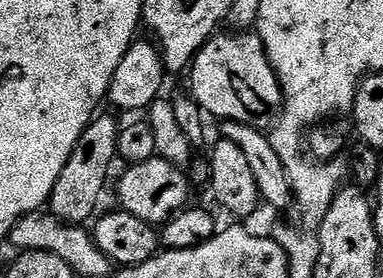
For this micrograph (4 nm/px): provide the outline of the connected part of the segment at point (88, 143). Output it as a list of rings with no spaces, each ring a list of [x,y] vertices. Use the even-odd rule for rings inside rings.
[[[95,115],[90,125],[84,130],[84,134],[80,134],[76,142],[76,150],[72,150],[72,158],[68,158],[64,170],[60,170],[60,178],[56,178],[56,186],[52,186],[48,211],[50,215],[63,220],[66,224],[82,226],[87,223],[86,219],[89,221],[95,215],[94,207],[97,206],[98,199],[106,188],[110,167],[116,164],[120,124],[112,117],[102,115]]]

